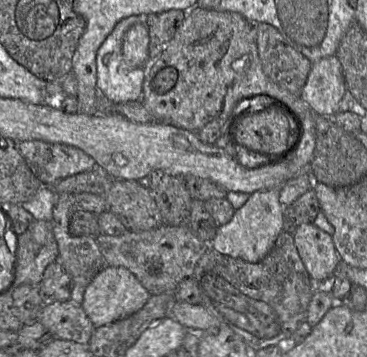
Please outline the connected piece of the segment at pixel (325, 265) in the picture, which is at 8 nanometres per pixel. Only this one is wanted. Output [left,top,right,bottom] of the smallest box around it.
[293,223,341,284]

